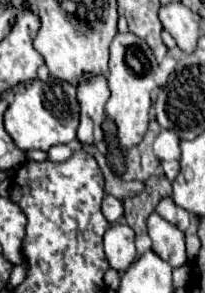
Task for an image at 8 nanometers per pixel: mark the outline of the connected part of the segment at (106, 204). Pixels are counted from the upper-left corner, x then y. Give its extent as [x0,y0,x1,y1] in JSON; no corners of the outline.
[103,195,123,223]

